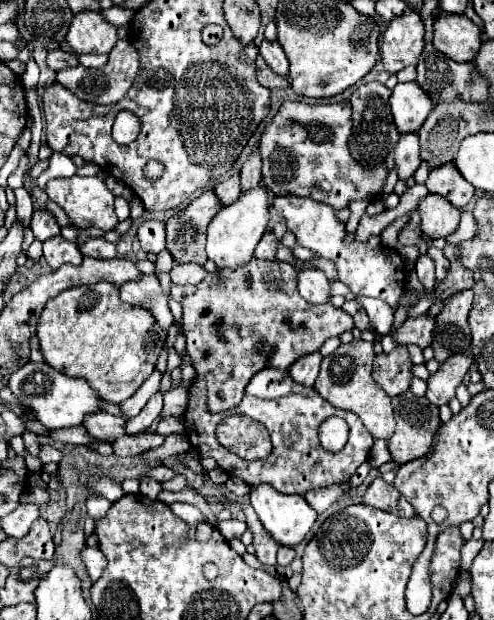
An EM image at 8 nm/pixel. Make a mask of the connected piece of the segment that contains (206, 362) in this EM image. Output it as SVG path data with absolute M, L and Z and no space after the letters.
M250 260L238 272L208 274L198 286L172 284L172 296L182 306L182 328L188 338L188 356L198 376L206 378L208 408L232 410L240 404L244 388L264 368L288 370L300 356L320 350L324 340L354 328L354 320L334 304L310 308L296 288L294 266L280 260Z

